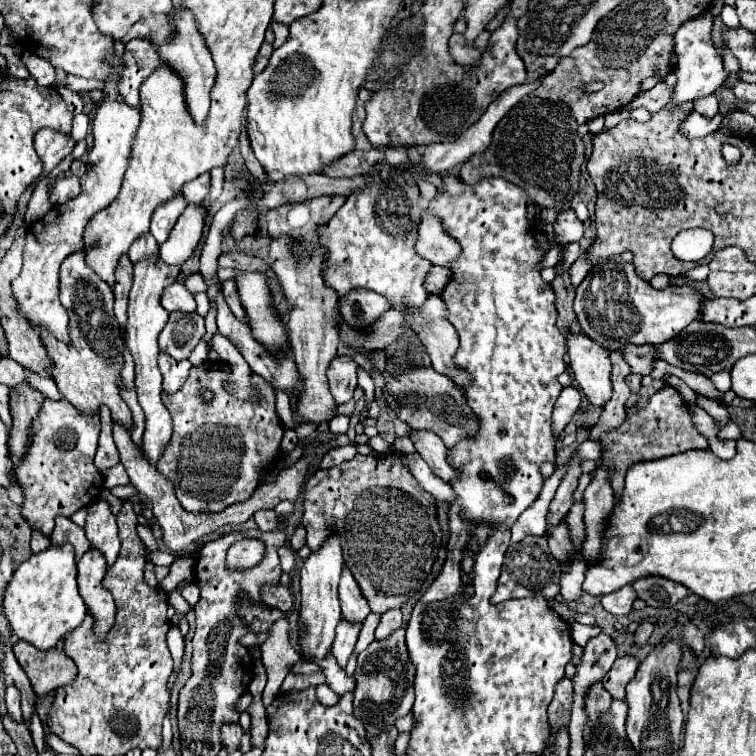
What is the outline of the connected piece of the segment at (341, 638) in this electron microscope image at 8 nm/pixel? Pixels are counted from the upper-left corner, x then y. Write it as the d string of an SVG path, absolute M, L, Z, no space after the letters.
M344 618L338 622L336 638L334 638L334 644L332 644L332 652L334 652L340 668L346 666L348 656L354 652L360 628L362 628L362 624L352 624L352 622L344 620Z

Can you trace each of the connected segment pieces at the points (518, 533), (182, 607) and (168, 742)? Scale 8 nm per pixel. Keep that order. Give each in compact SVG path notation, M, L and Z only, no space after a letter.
M560 466L546 482L542 488L540 498L534 502L534 506L530 506L511 528L511 543L517 543L524 536L544 536L546 534L546 512L548 512L548 504L554 498L554 492L558 488L558 480L562 480L562 472L566 470L566 466Z
M174 590L174 592L170 592L170 596L168 596L168 602L170 602L170 606L174 608L174 616L172 616L172 626L178 626L180 624L180 620L190 612L190 604L182 598L182 594L178 592L178 590Z
M169 712L166 714L166 717L163 720L162 746L160 746L160 750L166 750L168 746L172 746L172 727L170 723Z

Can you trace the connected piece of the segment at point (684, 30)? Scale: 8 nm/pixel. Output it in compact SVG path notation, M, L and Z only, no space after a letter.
M704 12L702 16L682 24L676 32L676 54L678 54L678 66L676 66L676 76L678 76L678 82L674 86L674 98L672 102L668 104L670 108L680 108L680 104L684 102L692 102L696 98L704 98L704 96L710 96L714 94L728 78L728 70L724 68L724 62L722 62L722 54L714 48L714 42L712 42L712 22L714 22L714 16L710 12Z

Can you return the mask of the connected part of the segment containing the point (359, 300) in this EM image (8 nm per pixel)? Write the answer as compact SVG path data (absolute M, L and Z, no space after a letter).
M356 288L346 296L338 296L340 316L356 328L372 324L382 312L386 312L388 306L390 304L384 296L378 296L376 292L370 292L366 288Z

